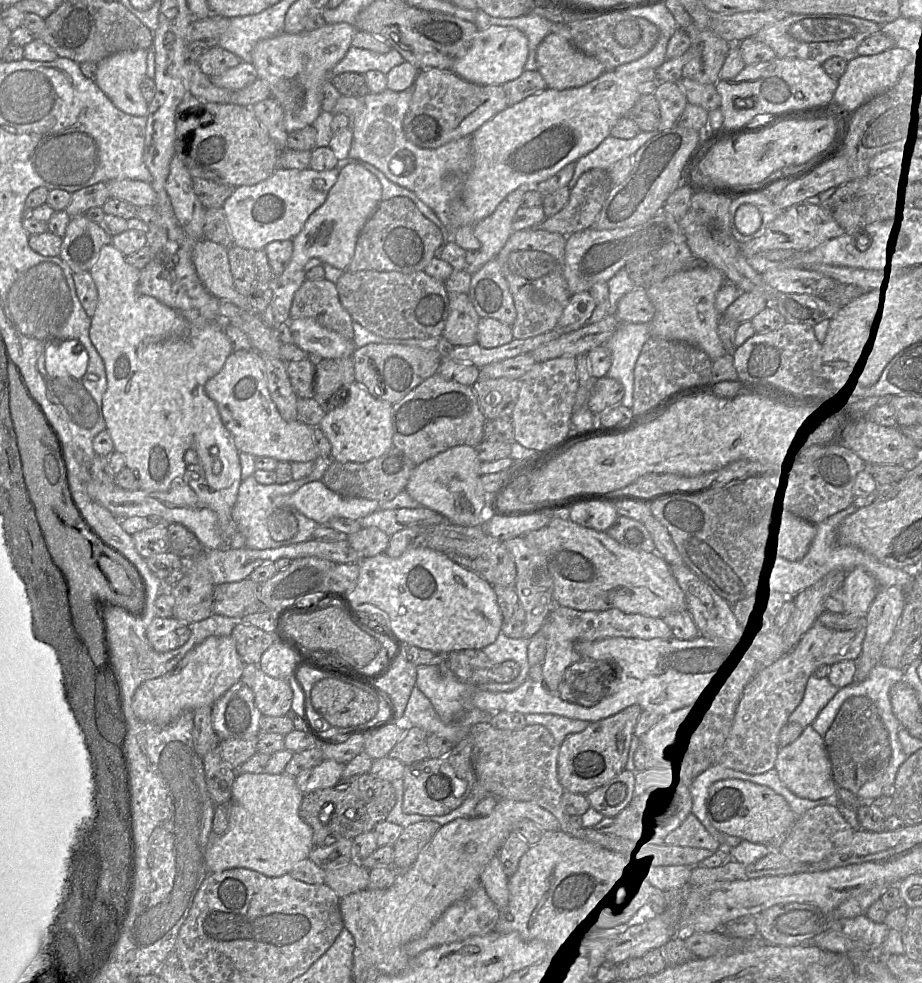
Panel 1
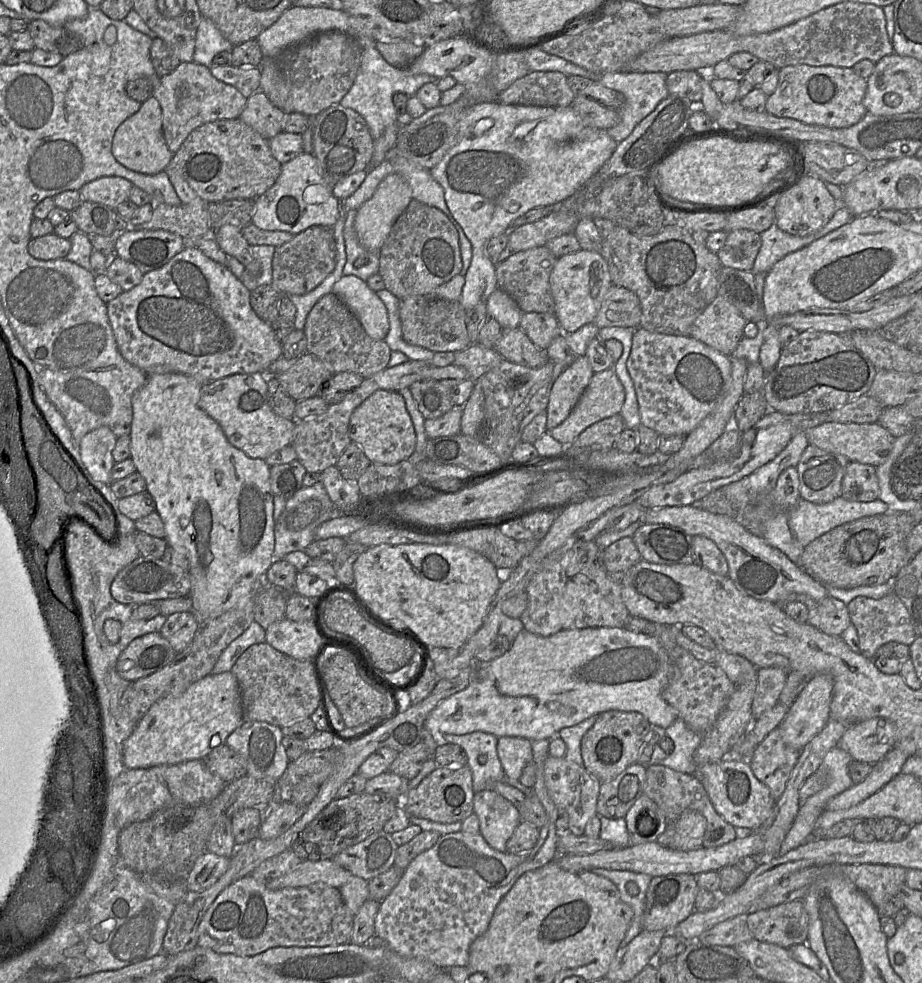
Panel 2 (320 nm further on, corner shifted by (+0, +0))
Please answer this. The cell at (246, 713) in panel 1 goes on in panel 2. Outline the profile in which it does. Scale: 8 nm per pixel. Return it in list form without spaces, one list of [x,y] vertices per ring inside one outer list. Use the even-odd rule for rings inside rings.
[[[244,720],[225,745],[246,760],[247,776],[276,783],[290,763],[281,743],[283,737],[277,726]]]

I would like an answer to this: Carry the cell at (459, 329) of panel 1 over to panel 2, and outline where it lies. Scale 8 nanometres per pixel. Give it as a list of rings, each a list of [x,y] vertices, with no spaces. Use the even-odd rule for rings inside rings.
[[[519,327],[502,329],[494,350],[503,359],[529,368],[540,368],[549,361],[546,351],[535,346]]]

